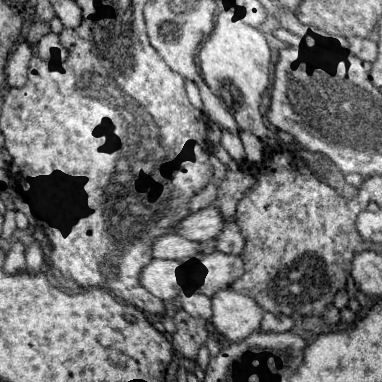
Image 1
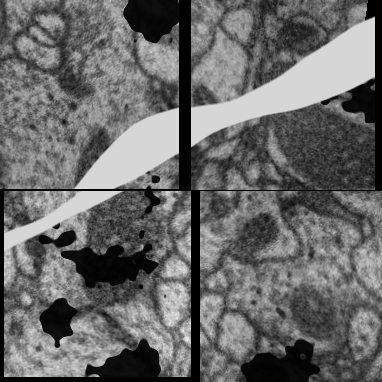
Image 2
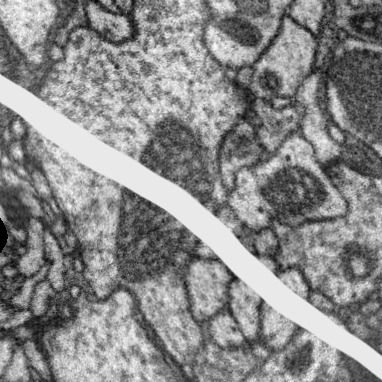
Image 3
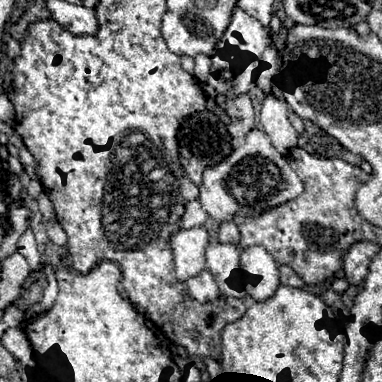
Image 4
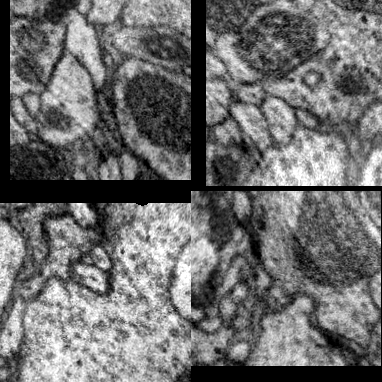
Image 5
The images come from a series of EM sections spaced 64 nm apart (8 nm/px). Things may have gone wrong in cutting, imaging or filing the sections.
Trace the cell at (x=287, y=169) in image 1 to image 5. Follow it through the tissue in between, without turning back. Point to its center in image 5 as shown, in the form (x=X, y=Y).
(x=356, y=70)

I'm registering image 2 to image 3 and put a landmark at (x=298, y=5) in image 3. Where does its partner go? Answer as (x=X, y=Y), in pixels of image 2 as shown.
(x=232, y=19)

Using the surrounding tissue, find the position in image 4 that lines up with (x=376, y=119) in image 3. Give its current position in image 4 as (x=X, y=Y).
(x=331, y=105)

